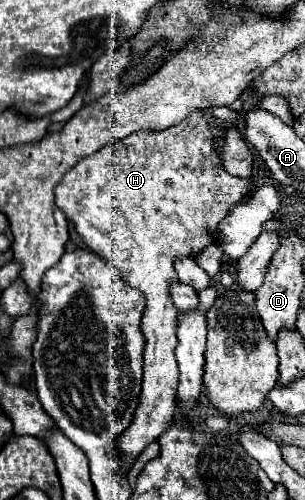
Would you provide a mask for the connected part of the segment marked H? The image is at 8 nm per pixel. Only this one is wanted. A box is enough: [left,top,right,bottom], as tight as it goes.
[55,109,251,465]

